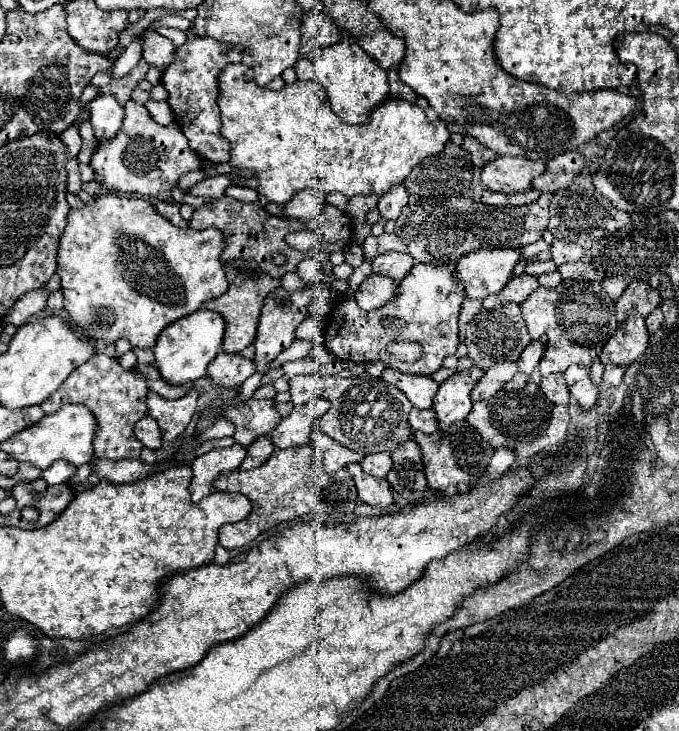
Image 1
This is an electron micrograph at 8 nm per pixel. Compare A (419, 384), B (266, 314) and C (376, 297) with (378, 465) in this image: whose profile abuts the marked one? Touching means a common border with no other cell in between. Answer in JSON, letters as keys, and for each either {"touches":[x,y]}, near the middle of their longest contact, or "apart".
{"A":"apart","B":"apart","C":"apart"}

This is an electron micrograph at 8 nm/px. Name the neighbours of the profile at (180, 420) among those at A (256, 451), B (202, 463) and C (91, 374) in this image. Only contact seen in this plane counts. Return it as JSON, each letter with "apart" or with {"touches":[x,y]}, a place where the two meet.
{"A":"apart","B":"apart","C":{"touches":[145,402]}}

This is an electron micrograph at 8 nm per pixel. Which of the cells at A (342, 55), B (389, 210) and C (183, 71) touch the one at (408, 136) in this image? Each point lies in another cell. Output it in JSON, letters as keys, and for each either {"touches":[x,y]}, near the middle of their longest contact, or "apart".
{"A":{"touches":[340,116]},"B":{"touches":[391,186]},"C":{"touches":[219,107]}}

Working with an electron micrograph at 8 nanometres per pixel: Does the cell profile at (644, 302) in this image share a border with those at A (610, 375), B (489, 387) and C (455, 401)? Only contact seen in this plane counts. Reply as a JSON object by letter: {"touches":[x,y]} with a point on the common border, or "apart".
{"A":"apart","B":"apart","C":"apart"}

